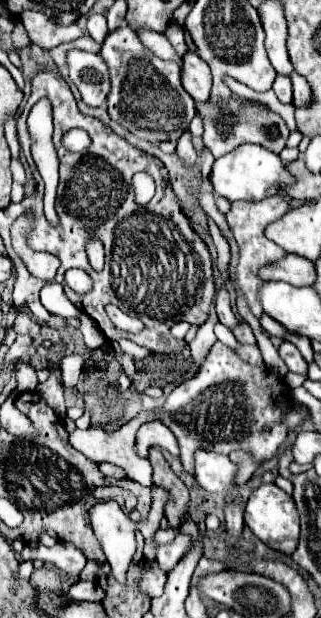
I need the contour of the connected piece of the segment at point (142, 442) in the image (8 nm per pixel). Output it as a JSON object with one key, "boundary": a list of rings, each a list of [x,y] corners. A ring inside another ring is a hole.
{"boundary":[[[147,422],[137,432],[137,452],[147,458],[147,450],[151,446],[159,446],[173,456],[179,456],[179,446],[175,434],[163,422]]]}

